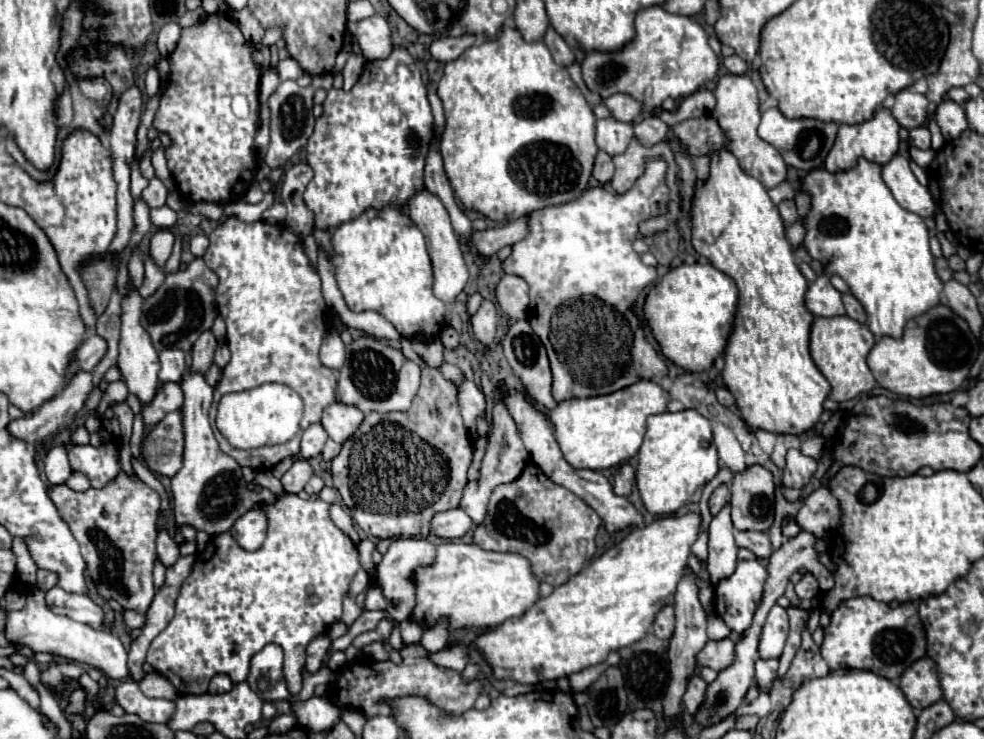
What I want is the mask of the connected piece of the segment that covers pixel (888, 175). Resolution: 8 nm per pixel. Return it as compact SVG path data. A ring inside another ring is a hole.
M895 155L889 163L885 163L885 167L881 167L881 177L903 209L917 213L919 217L935 215L937 203L933 201L929 189L913 177L907 157Z

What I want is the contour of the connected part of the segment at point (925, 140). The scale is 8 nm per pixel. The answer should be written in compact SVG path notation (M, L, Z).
M917 127L909 131L909 143L917 149L931 149L931 135L927 127Z

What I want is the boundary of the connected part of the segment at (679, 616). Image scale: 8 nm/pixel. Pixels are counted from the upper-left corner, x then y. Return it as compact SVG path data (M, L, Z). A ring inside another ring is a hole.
M687 571L679 585L677 585L677 593L675 593L675 631L671 635L671 643L669 643L669 665L671 665L671 685L669 691L665 695L665 715L679 715L683 709L681 703L681 695L685 693L685 679L689 679L689 675L695 669L695 655L697 651L701 651L701 647L707 641L707 633L705 633L705 611L701 607L699 601L699 587L697 581L693 577L691 571Z

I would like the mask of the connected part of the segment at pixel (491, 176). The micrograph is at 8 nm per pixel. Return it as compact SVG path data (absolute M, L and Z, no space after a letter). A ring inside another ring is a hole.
M503 27L499 31L499 37L485 39L483 43L469 47L459 59L445 65L445 73L439 81L437 95L443 101L443 109L445 109L445 117L447 117L447 125L445 125L445 131L443 131L443 137L441 137L441 155L443 155L443 161L445 161L445 173L449 177L451 187L455 189L455 195L463 201L463 205L467 209L475 209L483 215L491 215L495 211L501 211L503 215L507 215L507 219L517 219L517 217L531 213L535 209L541 209L545 205L559 205L559 203L571 201L587 189L589 179L591 179L593 161L595 161L595 155L597 155L597 145L595 145L595 121L597 119L591 111L591 105L583 97L581 89L571 81L567 69L553 61L551 53L549 53L549 49L545 47L543 41L527 43L517 29Z

